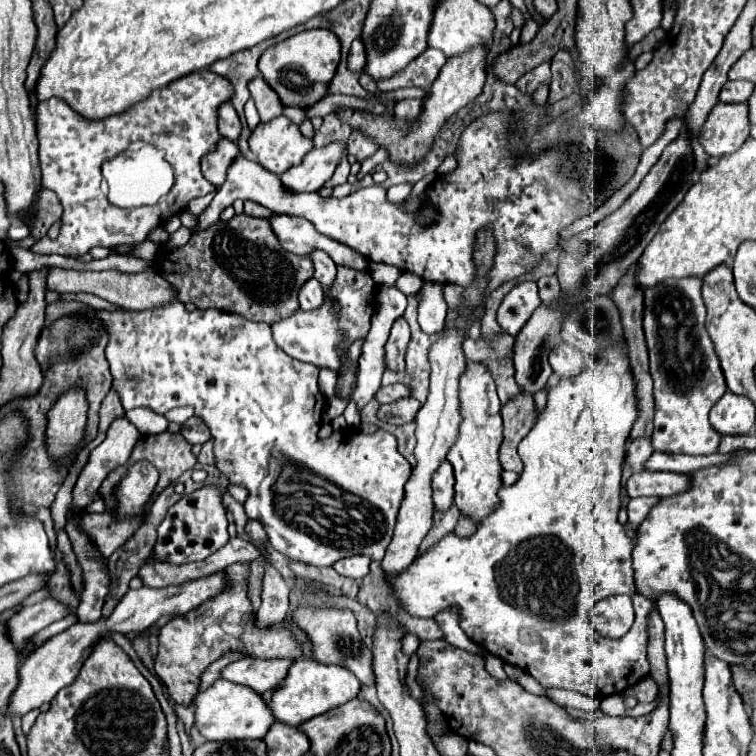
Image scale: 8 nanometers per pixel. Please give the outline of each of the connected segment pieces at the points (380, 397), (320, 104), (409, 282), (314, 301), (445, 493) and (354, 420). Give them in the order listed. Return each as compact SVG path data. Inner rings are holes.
M403 383L381 387L375 393L375 399L379 403L393 403L393 401L399 401L399 399L405 399L405 397L411 397L411 387L409 385L403 385Z
M325 95L321 101L317 101L315 105L309 105L305 111L305 115L311 119L315 115L319 117L325 117L333 111L339 109L339 105L345 105L345 107L353 107L353 109L365 109L367 107L367 101L361 101L361 99L355 99L355 97L347 97L347 95Z
M405 271L405 273L401 273L401 277L397 279L395 287L409 296L418 293L419 287L421 287L421 281L423 281L423 279L419 279L417 275L411 275L411 273Z
M307 279L299 289L299 305L303 311L317 309L323 303L323 287L319 287L317 279Z
M443 461L435 475L433 475L433 503L439 511L445 511L447 507L451 507L453 503L453 485L455 485L455 475L453 475L453 467L449 461Z
M350 402L346 407L343 415L350 427L359 427L361 424L361 417L355 402Z

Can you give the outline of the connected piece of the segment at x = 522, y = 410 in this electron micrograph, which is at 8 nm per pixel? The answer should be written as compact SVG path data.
M517 393L511 401L507 401L501 407L501 417L503 417L503 443L499 449L499 461L503 469L521 473L523 463L517 455L517 445L537 421L533 397L529 393Z

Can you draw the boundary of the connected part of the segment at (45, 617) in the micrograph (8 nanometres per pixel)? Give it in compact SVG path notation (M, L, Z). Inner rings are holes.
M51 597L41 603L31 605L31 607L23 607L23 611L19 611L15 617L11 617L7 621L9 637L15 643L15 647L21 649L25 639L39 633L43 627L51 625L53 621L63 619L69 613L71 613L71 609L65 603L51 599Z

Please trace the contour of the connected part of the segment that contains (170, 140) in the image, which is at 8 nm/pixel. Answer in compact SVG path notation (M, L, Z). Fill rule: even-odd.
M203 69L153 91L147 99L135 103L135 107L123 111L123 115L111 115L99 121L75 113L63 99L51 97L41 101L37 105L41 185L57 193L63 205L63 225L55 241L37 241L31 251L77 257L95 245L135 245L145 241L155 227L163 225L163 219L167 221L169 217L183 213L191 199L215 191L215 185L207 183L201 173L201 159L207 151L215 151L215 143L221 139L217 131L217 111L229 99L231 83L213 71ZM148 144L165 151L165 159L175 171L173 189L153 207L125 211L111 205L105 197L108 185L102 176L103 161L127 150L137 151Z

